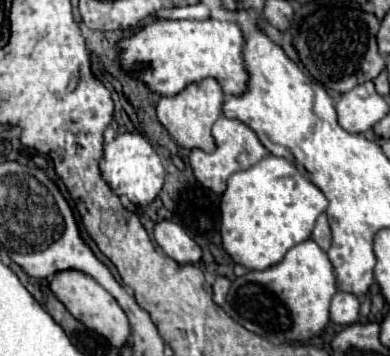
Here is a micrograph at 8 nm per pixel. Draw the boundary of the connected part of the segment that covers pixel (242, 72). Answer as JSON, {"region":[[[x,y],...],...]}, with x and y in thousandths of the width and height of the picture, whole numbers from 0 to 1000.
{"region":[[[405,53],[308,121],[308,177],[338,222],[369,228],[390,256],[426,272],[451,267],[487,233],[508,233],[528,216],[559,222],[579,267],[621,272],[636,256],[641,222],[621,132],[626,98],[600,59]]]}

